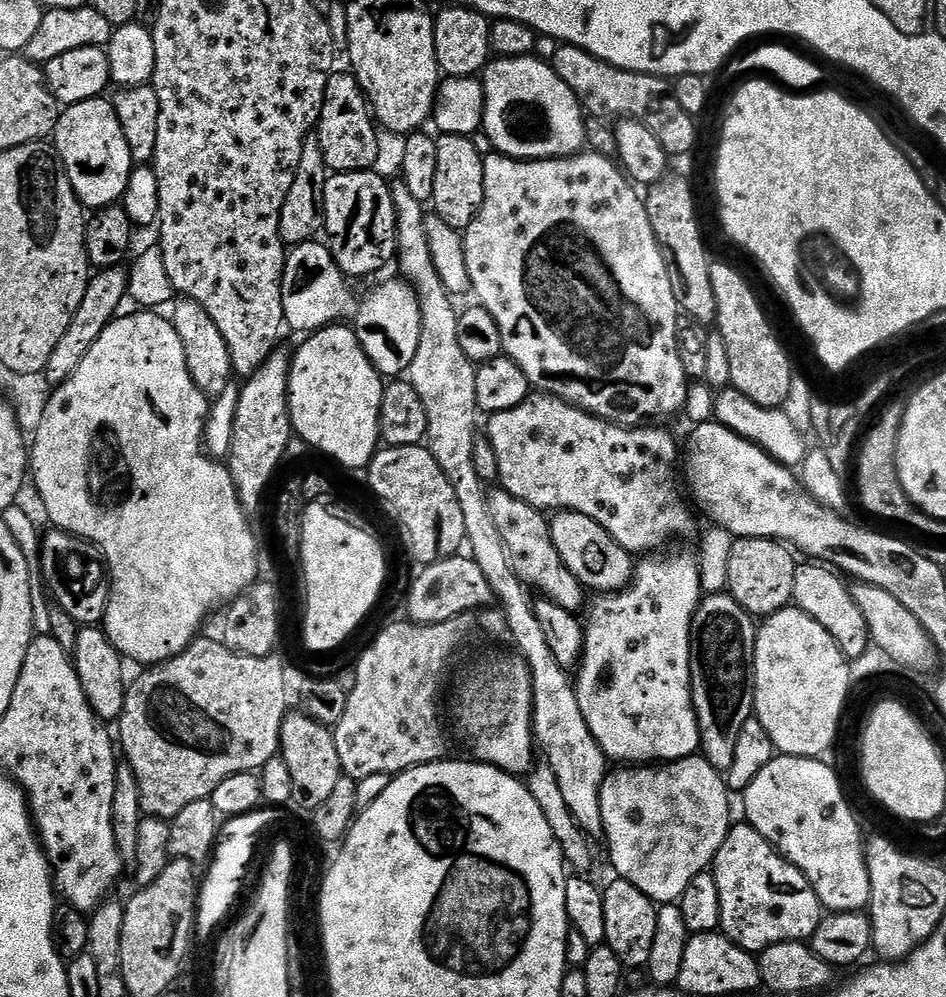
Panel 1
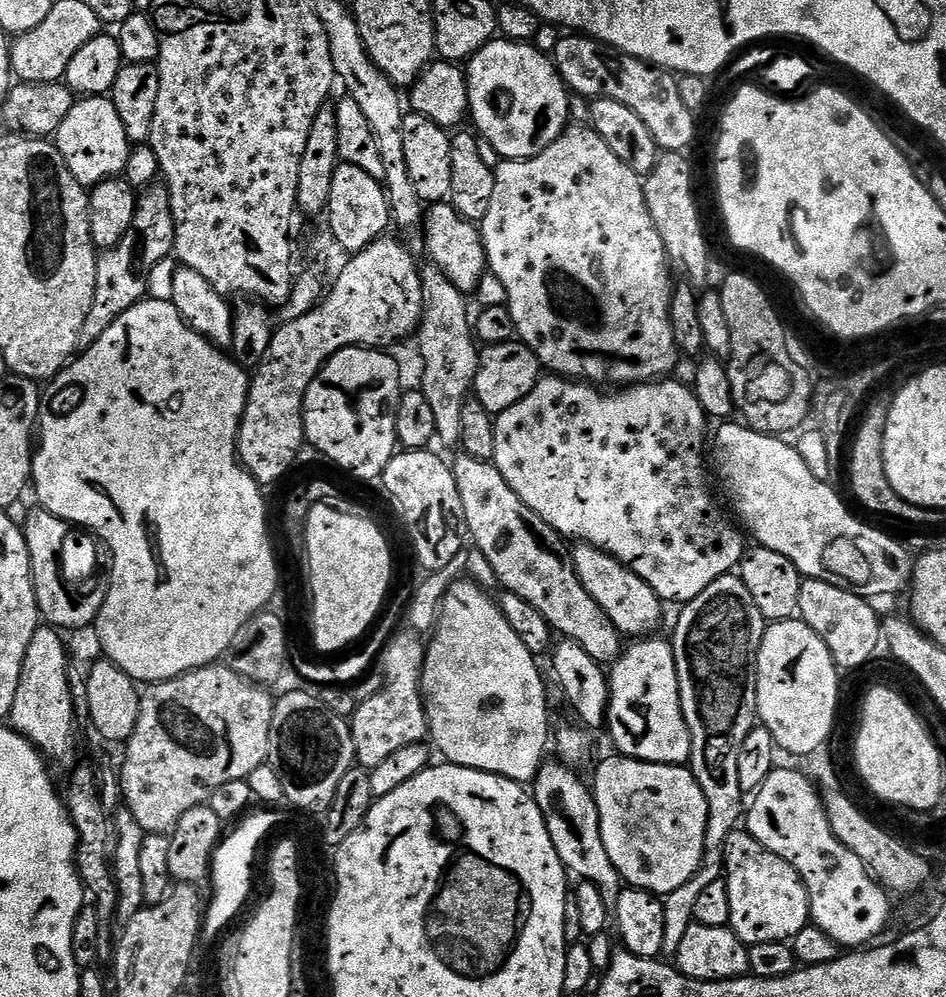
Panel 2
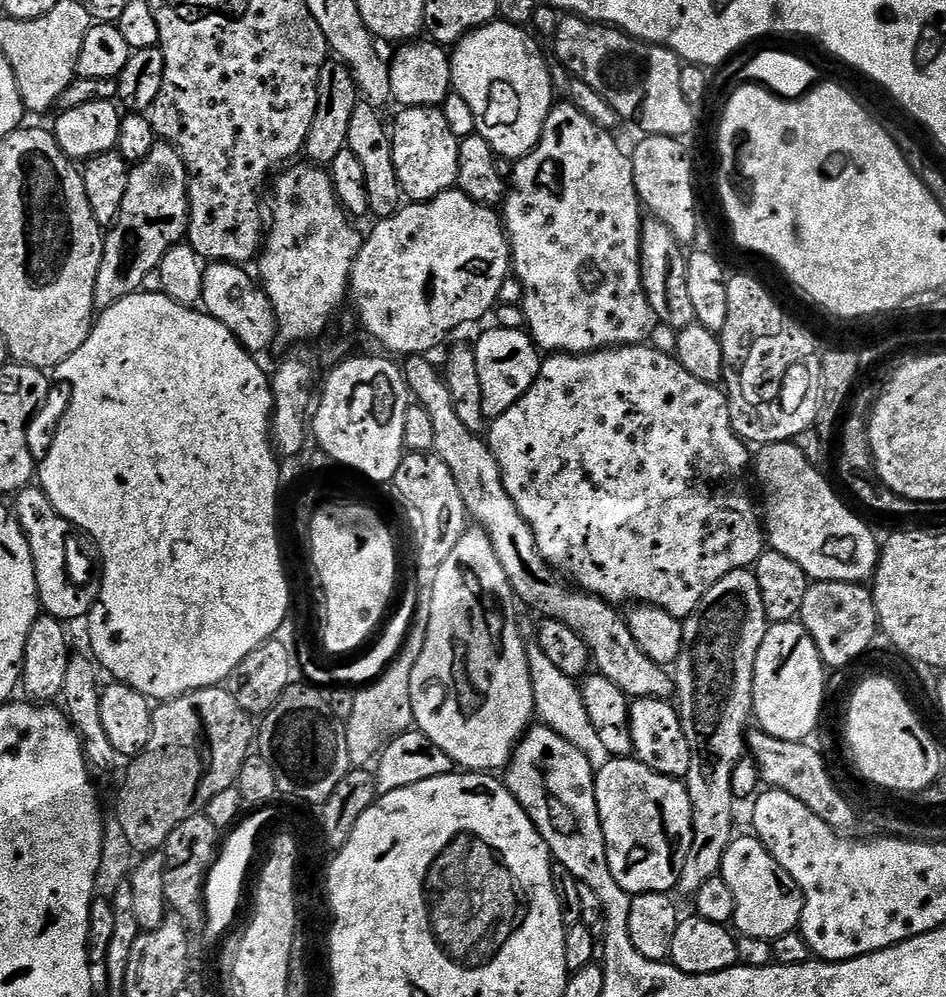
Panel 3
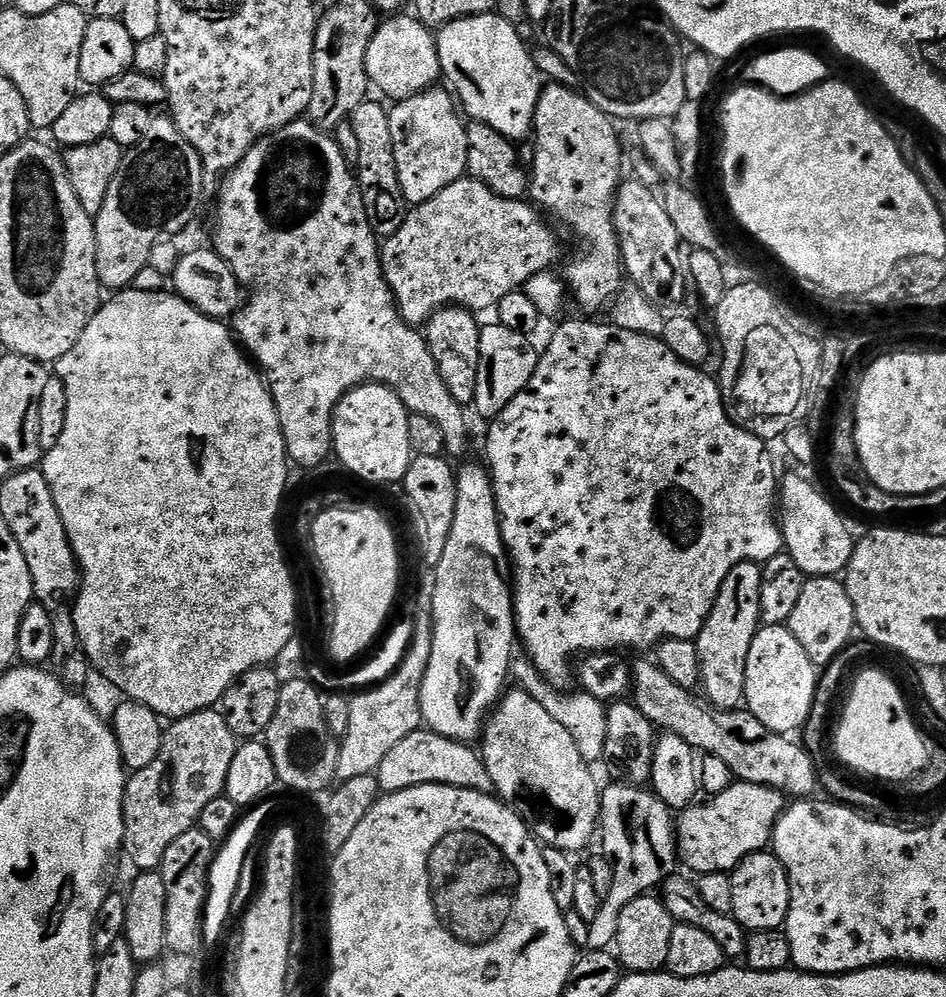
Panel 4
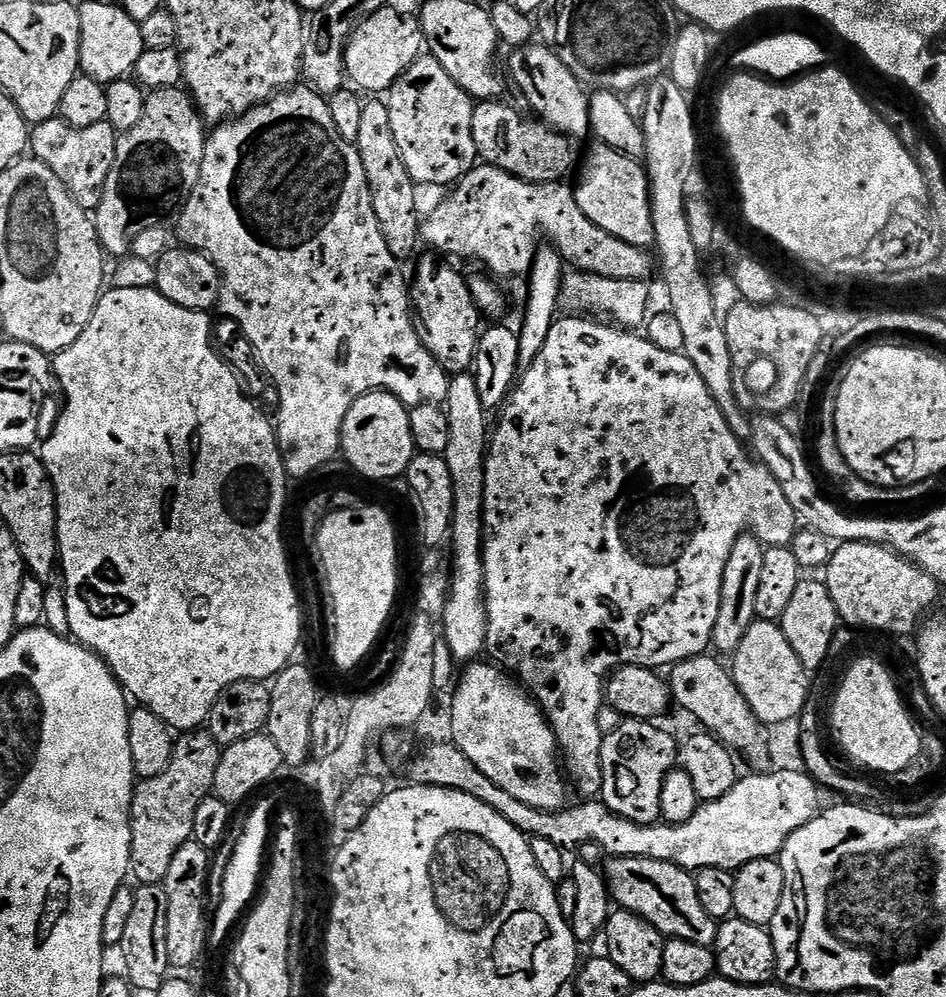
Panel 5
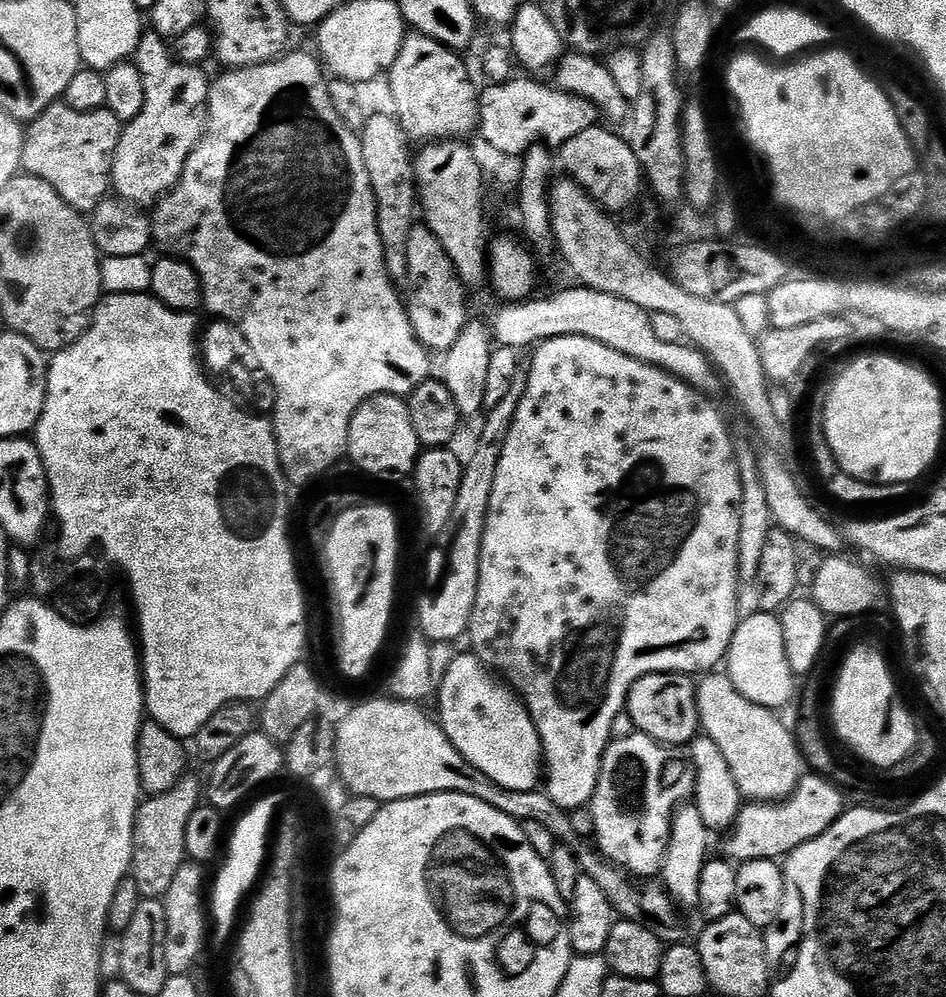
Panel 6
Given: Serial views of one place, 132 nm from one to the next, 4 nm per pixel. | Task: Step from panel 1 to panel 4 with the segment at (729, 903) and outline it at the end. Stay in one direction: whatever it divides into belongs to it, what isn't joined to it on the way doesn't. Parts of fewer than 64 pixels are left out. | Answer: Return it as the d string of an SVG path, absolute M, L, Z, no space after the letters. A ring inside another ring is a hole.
M771 851L755 852L747 856L731 873L734 906L731 915L736 917L749 933L774 932L785 927L788 911L792 908L792 887L788 871Z

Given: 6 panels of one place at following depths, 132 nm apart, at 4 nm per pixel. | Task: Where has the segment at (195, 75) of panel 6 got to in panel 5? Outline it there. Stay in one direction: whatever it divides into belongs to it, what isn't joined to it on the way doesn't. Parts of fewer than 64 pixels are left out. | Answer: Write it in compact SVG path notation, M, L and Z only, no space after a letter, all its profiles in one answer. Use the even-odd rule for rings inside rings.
M183 87L155 89L144 101L142 122L129 132L123 133L116 141L116 157L110 178L104 187L100 204L94 209L96 232L100 242L116 258L129 251L132 239L142 230L163 225L171 221L190 198L200 181L204 145L206 143L205 121L198 111L191 95Z

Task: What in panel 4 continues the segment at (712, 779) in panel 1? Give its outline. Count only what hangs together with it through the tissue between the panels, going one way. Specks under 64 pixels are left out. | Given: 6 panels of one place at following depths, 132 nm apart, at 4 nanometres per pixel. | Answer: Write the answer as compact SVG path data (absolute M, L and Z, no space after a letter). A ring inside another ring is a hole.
M612 784L600 793L598 840L604 843L604 852L612 859L612 885L608 888L608 901L601 903L598 914L588 925L587 947L592 950L611 949L622 910L634 898L659 889L678 868L673 809L667 808L655 792L643 792L640 789L643 787L628 784Z

